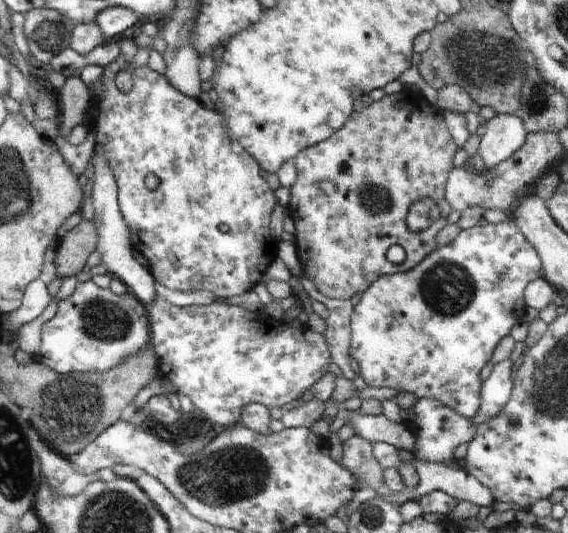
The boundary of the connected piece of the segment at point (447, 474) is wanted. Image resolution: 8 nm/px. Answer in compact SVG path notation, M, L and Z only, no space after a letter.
M418 458L411 462L419 475L420 483L413 490L405 489L389 497L377 495L377 498L402 505L408 500L414 500L413 497L440 490L456 499L476 503L480 507L496 506L492 492L466 471L452 469L446 464L425 462Z

